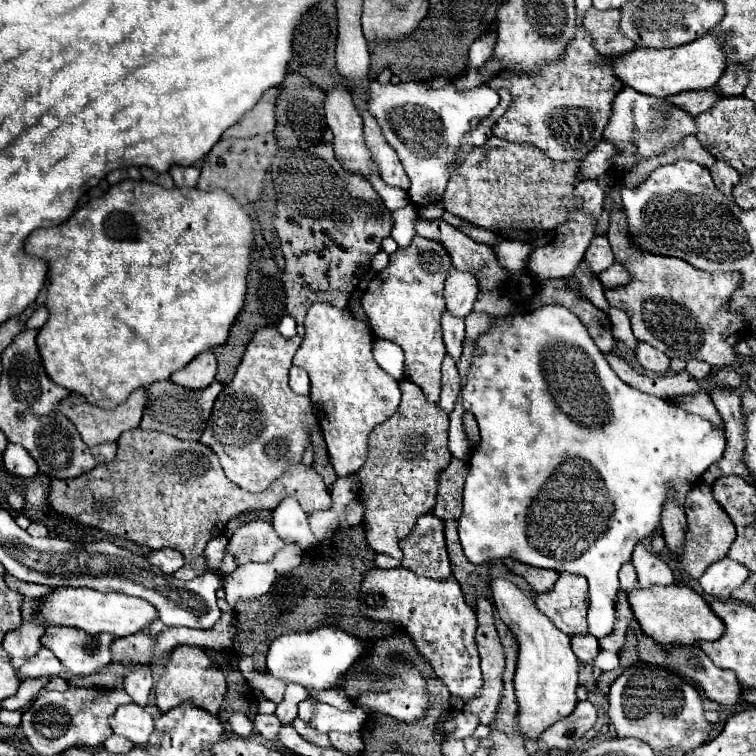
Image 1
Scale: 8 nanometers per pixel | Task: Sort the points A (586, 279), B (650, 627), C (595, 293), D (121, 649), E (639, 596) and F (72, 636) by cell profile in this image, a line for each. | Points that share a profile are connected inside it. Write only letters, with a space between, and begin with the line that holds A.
A C
B E
D
F

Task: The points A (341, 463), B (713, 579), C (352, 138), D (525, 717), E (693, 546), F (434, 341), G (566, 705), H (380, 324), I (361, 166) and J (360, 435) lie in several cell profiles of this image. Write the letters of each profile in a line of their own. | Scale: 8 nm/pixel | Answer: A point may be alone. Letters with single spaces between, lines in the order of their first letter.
A J
B
C I
D G
E
F H

